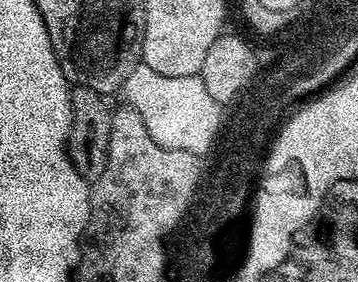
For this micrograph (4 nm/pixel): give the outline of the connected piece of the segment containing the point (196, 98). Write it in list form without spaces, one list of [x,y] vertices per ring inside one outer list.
[[[141,61],[126,77],[122,88],[123,102],[147,122],[160,143],[168,144],[169,148],[203,151],[208,147],[217,123],[216,104],[208,99],[203,84],[199,75],[162,77],[162,73],[154,73],[154,69]]]

